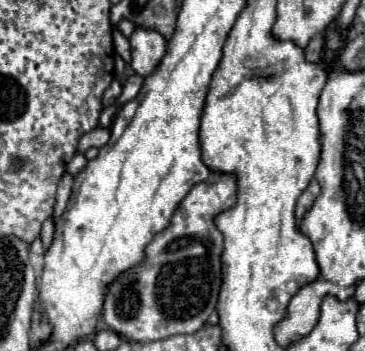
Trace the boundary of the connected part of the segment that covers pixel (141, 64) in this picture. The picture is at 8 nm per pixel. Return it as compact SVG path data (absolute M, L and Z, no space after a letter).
M135 30L129 42L131 42L131 56L133 56L131 68L143 78L153 74L161 58L165 56L167 50L165 38L161 38L161 34L151 30Z

